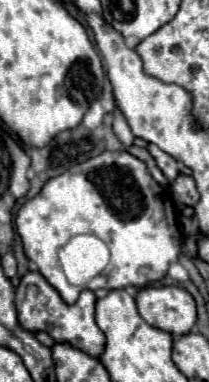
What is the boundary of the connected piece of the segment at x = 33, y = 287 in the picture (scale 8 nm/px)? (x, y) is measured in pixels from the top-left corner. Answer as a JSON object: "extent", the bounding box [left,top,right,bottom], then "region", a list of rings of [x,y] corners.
{"extent":[16,272,104,356],"region":[[[26,272],[20,278],[20,284],[16,288],[16,310],[18,310],[18,322],[28,332],[48,332],[54,342],[58,344],[70,344],[76,350],[82,350],[90,356],[100,356],[104,348],[104,334],[94,322],[94,304],[96,296],[92,290],[84,290],[76,304],[64,304],[58,292],[46,282],[46,278],[40,272]]]}

